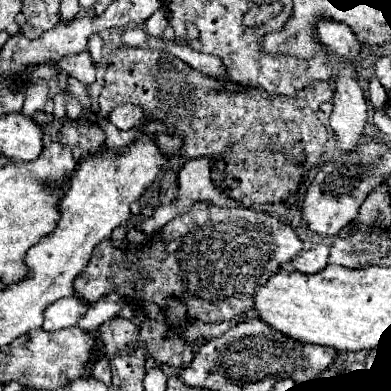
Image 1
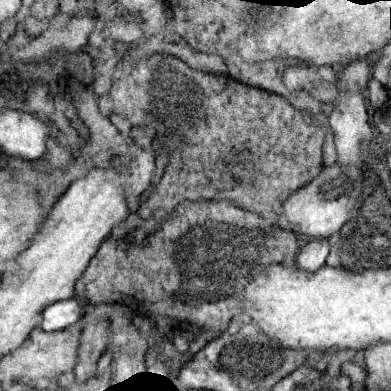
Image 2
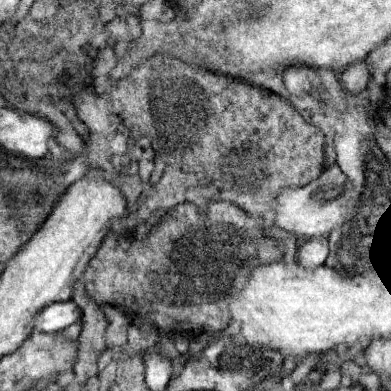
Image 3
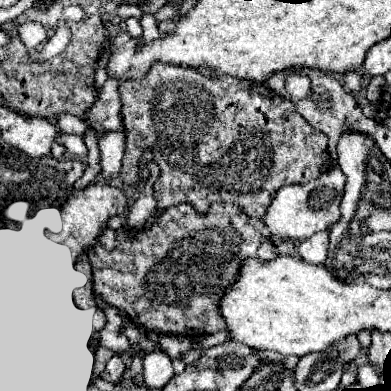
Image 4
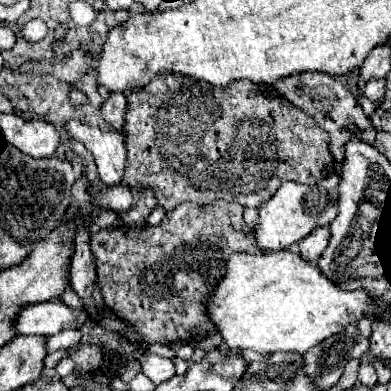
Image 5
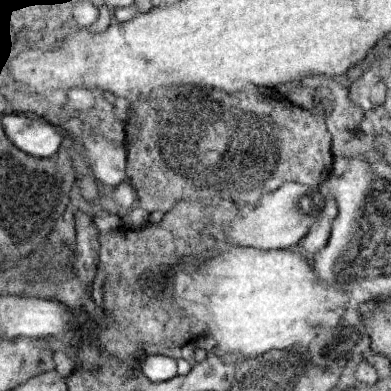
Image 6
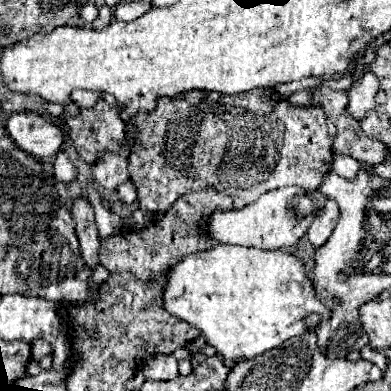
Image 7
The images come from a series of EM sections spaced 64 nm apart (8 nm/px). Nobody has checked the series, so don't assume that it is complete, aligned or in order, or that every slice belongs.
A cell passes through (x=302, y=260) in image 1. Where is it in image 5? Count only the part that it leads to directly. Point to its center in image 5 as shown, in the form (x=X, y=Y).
(x=316, y=244)

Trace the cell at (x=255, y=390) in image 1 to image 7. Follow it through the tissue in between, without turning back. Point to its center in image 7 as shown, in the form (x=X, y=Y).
(x=210, y=375)

